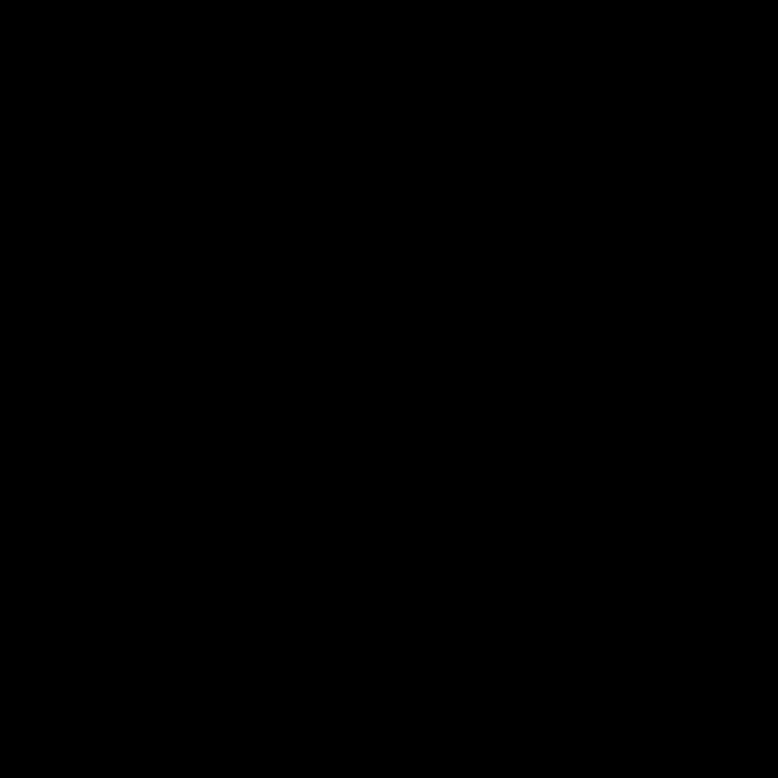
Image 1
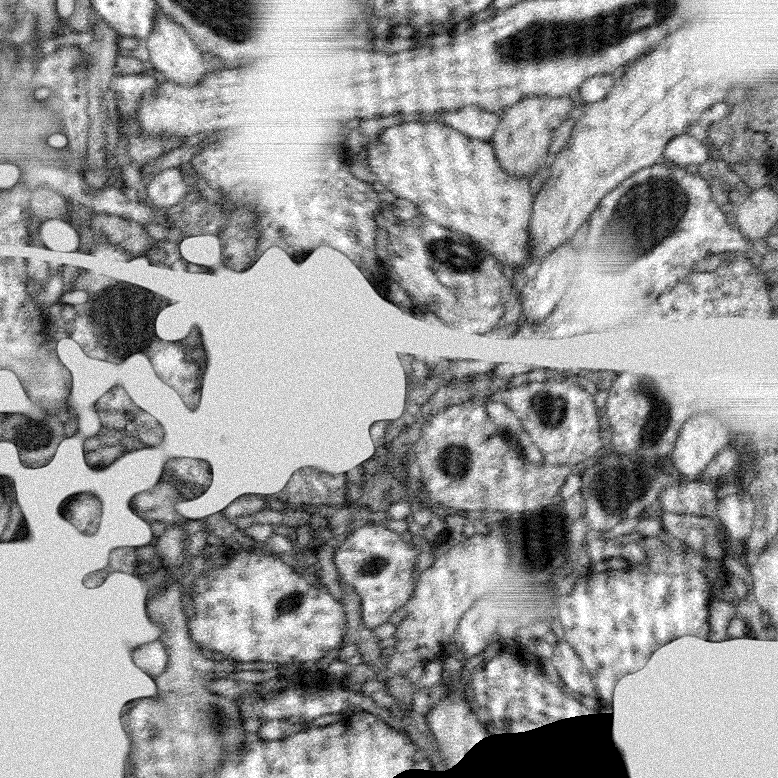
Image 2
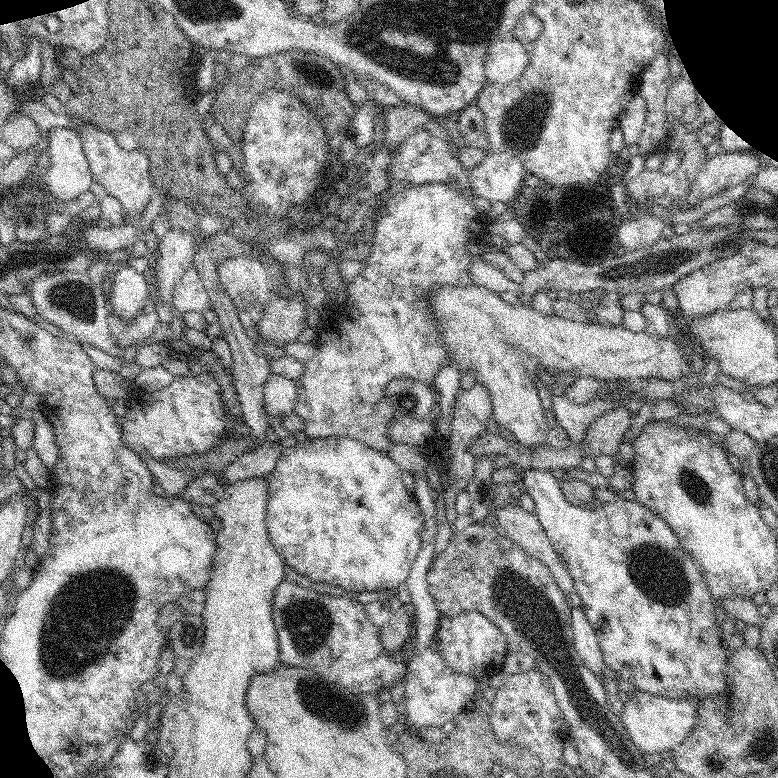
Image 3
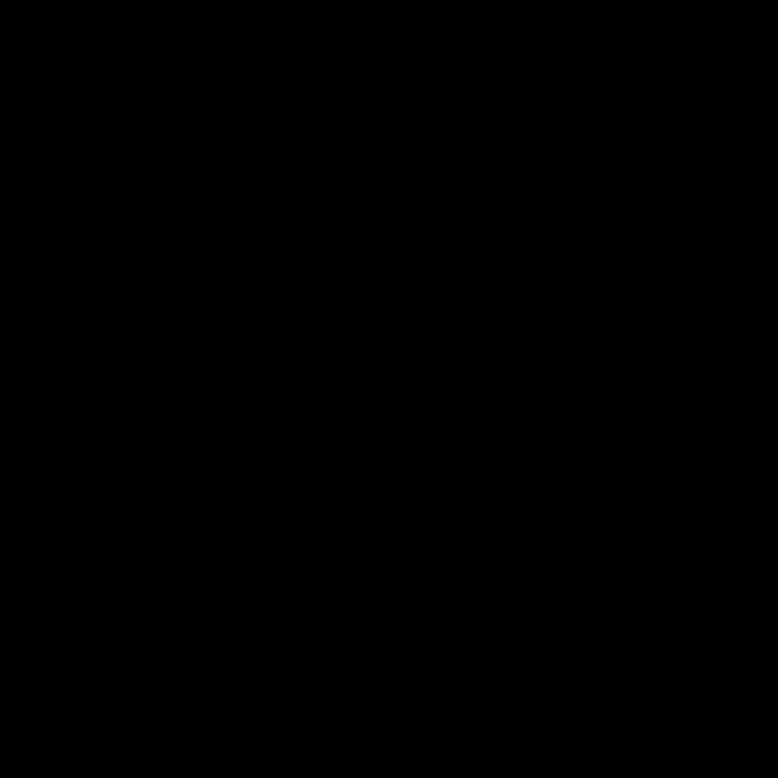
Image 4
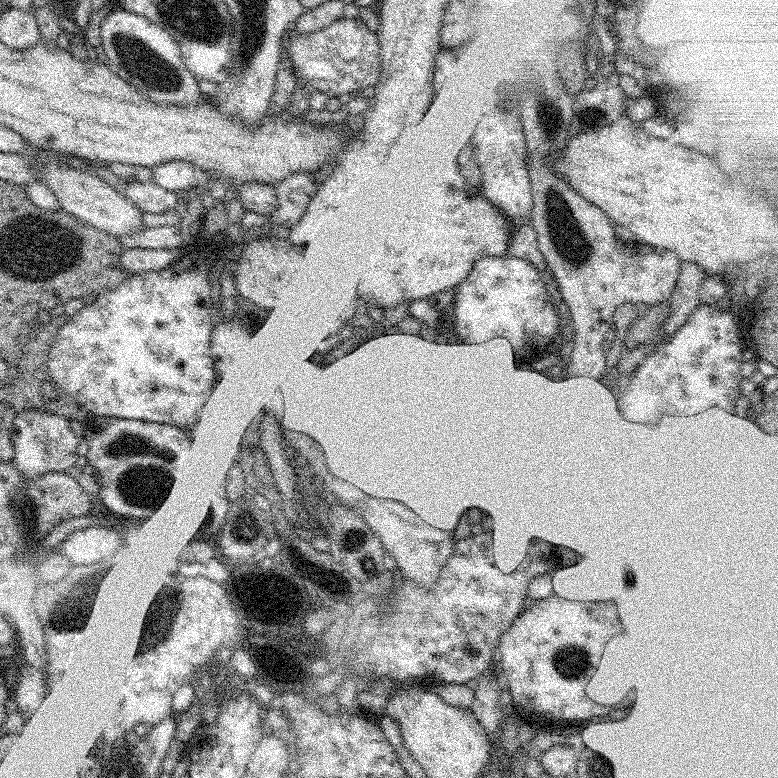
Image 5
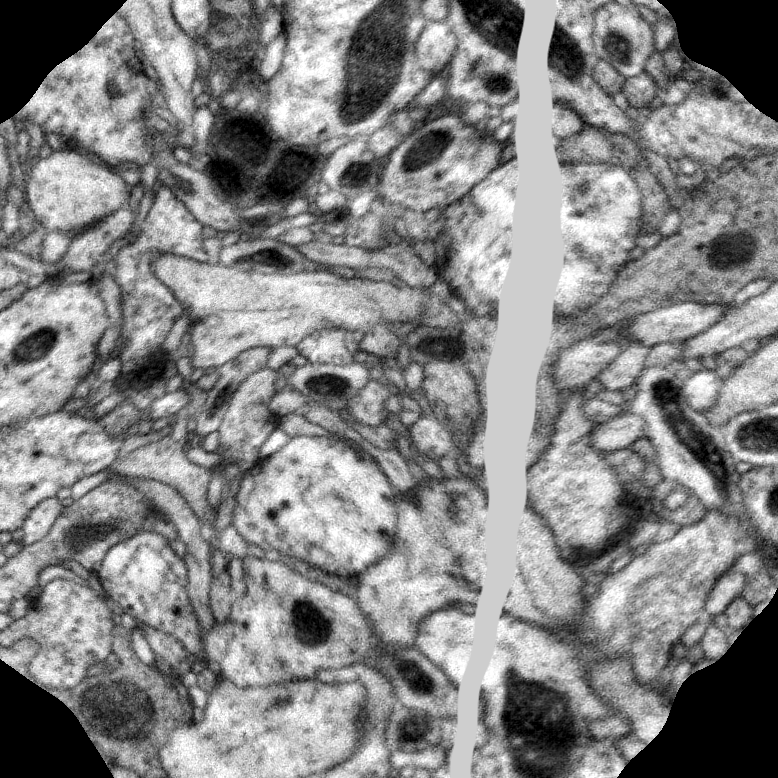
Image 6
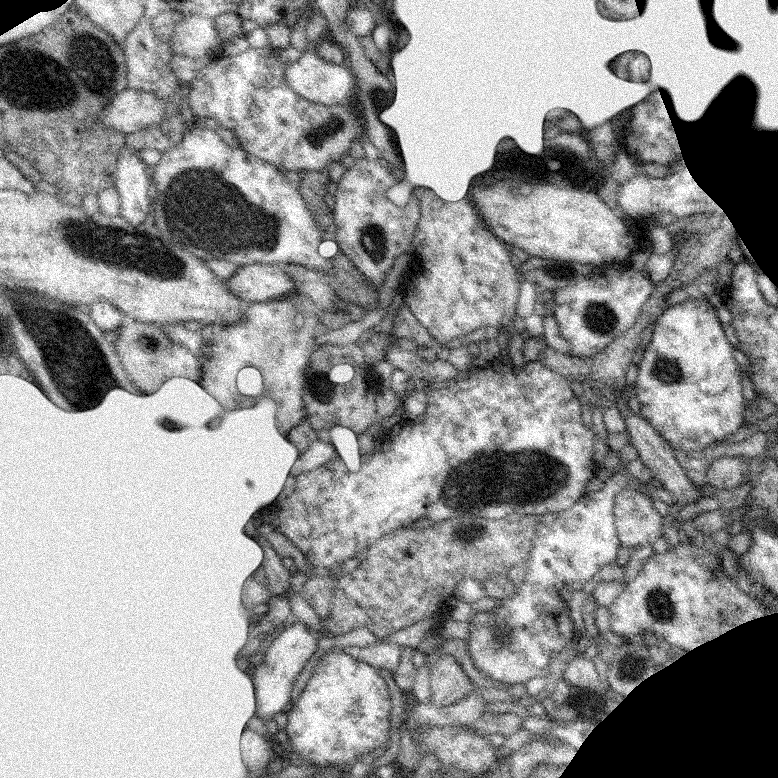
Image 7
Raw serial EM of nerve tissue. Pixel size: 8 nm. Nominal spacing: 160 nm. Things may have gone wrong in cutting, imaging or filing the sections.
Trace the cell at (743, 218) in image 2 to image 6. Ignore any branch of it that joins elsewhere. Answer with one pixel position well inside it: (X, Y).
(562, 121)

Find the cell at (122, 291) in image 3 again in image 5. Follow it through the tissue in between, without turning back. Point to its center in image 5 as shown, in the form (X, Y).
(174, 175)

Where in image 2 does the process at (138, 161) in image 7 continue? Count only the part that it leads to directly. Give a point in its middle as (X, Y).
(685, 149)

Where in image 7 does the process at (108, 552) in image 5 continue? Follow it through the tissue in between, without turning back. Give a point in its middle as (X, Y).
(315, 78)

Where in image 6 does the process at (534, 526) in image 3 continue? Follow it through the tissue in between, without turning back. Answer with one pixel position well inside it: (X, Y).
(163, 458)

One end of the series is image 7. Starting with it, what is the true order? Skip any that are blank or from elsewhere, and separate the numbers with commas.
7, 2, 5, 6, 3

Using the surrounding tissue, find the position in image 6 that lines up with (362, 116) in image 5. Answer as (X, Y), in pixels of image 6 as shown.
(587, 575)

